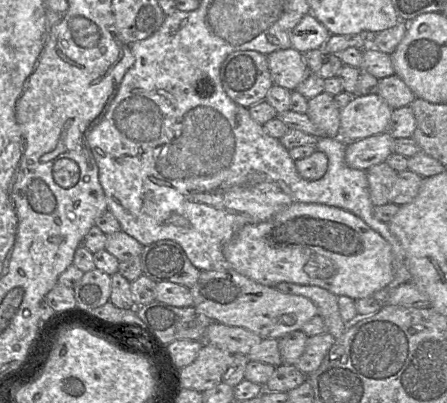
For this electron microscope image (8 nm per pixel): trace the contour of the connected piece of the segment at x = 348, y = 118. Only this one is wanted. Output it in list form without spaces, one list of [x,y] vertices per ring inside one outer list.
[[[378,94],[353,96],[340,110],[340,138],[353,142],[386,132],[392,111]]]

